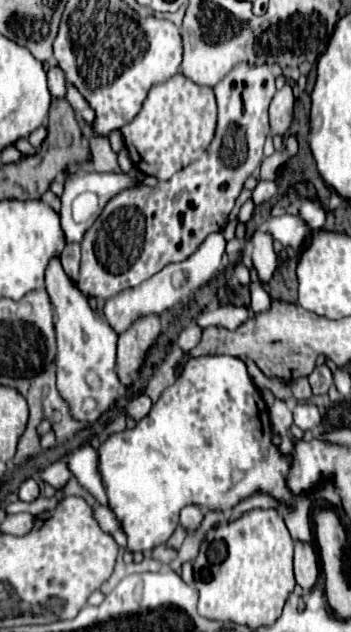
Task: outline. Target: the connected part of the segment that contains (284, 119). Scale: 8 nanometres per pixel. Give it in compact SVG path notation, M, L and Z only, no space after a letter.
M284 84L282 90L276 92L274 100L269 107L269 124L272 132L284 136L292 122L292 108L294 108L294 94L292 86Z

